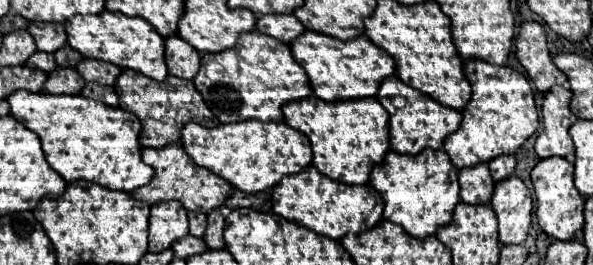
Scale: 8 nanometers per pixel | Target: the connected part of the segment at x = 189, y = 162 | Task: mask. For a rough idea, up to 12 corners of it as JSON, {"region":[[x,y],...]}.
{"region":[[181,143],[143,149],[155,169],[133,197],[175,199],[207,215],[231,197],[225,179],[197,167]]}

